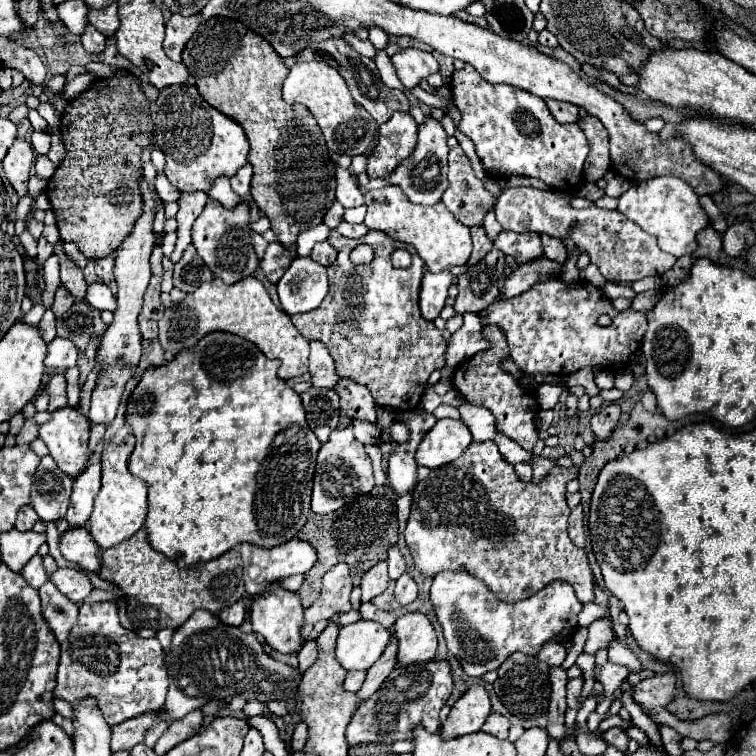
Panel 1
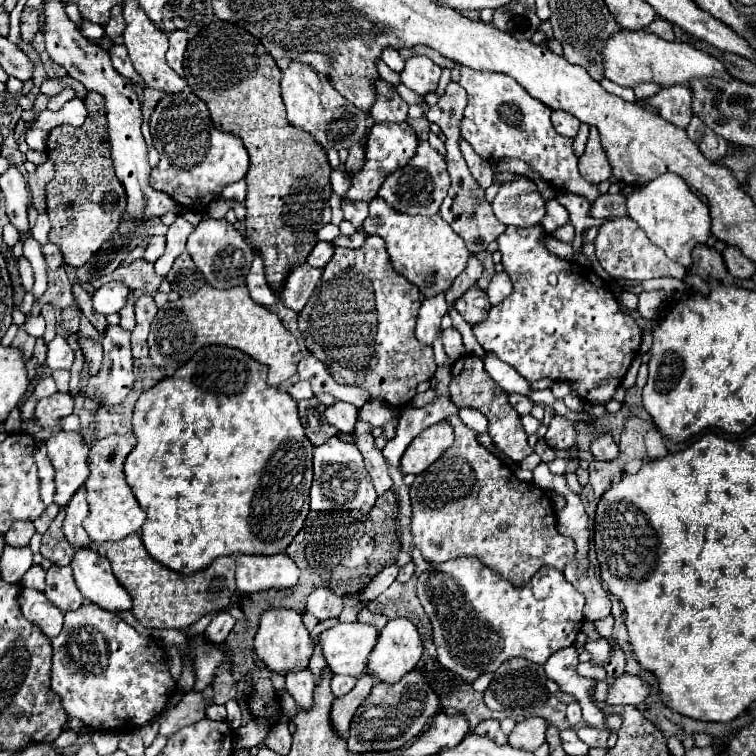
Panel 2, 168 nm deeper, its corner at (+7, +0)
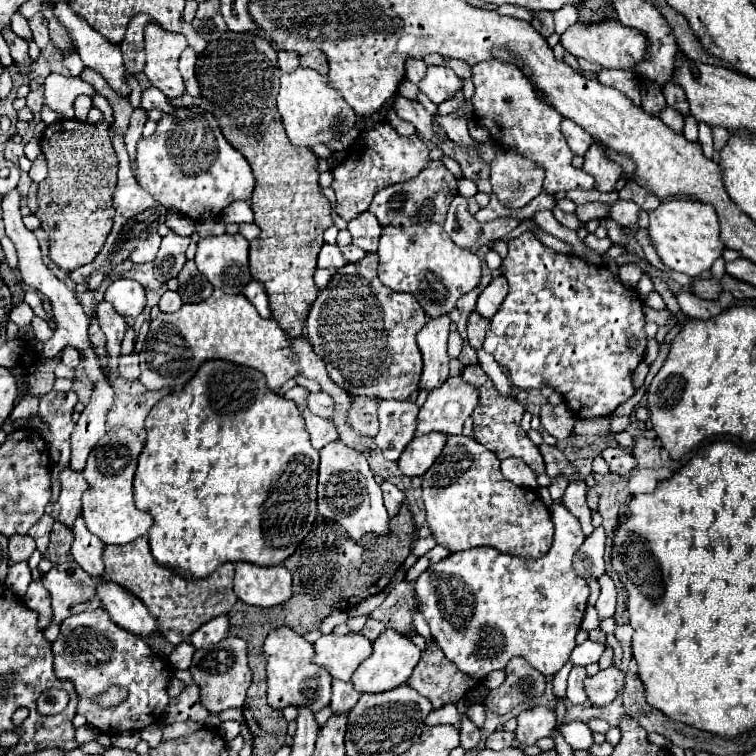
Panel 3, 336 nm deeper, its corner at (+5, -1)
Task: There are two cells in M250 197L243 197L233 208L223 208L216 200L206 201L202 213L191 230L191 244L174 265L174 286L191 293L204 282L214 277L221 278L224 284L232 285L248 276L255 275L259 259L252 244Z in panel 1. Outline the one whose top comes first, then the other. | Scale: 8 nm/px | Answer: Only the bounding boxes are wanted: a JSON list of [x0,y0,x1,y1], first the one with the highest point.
[[191,197,259,285],[173,243,215,293]]

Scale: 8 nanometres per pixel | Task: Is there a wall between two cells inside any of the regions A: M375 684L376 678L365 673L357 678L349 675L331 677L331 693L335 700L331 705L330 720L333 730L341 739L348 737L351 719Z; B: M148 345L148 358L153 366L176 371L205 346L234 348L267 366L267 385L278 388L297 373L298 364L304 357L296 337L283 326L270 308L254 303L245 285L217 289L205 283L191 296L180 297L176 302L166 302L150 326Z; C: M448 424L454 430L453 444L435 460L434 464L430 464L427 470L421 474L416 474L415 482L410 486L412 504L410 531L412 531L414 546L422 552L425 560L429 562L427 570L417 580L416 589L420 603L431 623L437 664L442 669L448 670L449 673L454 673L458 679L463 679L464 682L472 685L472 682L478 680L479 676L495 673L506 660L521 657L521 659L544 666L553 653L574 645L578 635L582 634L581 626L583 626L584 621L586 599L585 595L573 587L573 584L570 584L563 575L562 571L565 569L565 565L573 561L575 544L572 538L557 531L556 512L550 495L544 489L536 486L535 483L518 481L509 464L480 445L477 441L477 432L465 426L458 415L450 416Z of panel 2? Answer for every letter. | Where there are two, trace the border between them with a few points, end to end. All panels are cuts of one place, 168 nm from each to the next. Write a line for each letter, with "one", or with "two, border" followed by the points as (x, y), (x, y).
A: two, border (357, 678), (356, 683), (348, 692), (335, 698)
B: one
C: two, border (429, 563), (471, 556), (515, 584), (526, 582), (545, 565), (561, 571)

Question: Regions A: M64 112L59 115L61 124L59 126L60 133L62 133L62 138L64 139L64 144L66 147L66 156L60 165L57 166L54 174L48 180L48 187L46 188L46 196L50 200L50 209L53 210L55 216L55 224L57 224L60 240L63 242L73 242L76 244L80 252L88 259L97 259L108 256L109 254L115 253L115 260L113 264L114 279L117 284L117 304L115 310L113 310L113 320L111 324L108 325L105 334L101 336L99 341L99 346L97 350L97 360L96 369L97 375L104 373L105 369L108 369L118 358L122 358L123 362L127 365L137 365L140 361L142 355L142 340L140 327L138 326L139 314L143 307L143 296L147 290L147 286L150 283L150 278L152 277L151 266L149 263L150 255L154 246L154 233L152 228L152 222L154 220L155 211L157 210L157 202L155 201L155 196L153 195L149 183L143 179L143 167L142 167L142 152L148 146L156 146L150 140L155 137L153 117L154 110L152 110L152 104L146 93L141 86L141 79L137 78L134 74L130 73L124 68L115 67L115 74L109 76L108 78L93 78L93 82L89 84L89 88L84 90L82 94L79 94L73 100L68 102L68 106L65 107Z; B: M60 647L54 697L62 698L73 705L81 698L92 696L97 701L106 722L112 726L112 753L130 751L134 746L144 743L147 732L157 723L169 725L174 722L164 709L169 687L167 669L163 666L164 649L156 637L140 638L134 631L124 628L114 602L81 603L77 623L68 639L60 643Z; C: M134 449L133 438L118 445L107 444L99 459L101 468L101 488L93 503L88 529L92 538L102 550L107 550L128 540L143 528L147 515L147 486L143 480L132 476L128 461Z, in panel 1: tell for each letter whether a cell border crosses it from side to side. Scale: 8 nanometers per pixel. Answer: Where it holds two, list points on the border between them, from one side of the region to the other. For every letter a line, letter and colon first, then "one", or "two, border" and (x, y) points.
A: two, border (142, 178), (139, 182), (143, 197), (142, 211), (129, 232), (115, 248), (115, 252)
B: two, border (163, 709), (146, 710), (124, 719), (112, 727)
C: one

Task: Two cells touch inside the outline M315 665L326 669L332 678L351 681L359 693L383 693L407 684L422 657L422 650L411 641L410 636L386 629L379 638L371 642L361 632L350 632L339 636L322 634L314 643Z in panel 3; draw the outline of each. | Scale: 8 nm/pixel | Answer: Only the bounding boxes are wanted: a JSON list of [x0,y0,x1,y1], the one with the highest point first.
[[351,629,422,693],[314,632,372,682]]

